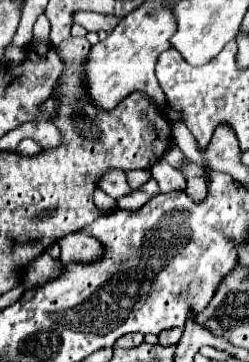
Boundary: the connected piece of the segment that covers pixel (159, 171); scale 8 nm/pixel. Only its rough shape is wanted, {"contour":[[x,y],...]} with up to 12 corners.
{"contour":[[164,159],[152,167],[162,193],[186,189],[182,173]]}

